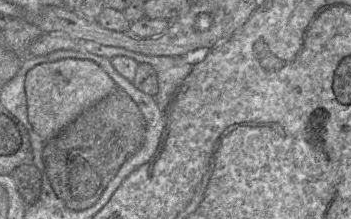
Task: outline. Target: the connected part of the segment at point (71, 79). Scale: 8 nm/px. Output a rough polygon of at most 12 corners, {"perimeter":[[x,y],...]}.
{"perimeter":[[91,60],[37,65],[29,122],[47,142],[116,87]]}

